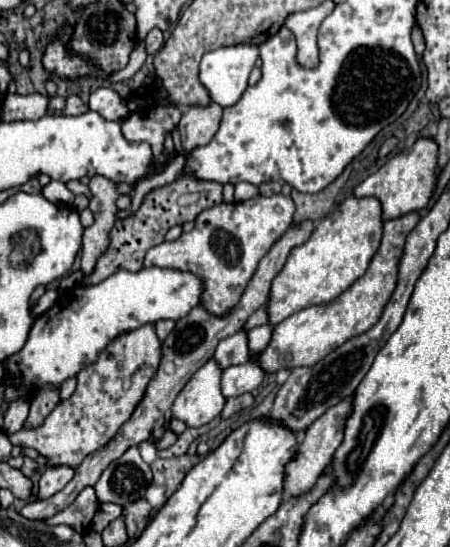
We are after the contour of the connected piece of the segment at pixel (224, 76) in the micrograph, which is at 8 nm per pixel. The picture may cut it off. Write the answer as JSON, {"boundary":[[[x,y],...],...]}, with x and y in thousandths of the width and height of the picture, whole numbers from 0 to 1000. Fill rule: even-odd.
{"boundary":[[[522,80],[522,84],[496,84],[473,95],[460,95],[442,121],[442,146],[464,165],[469,183],[496,197],[518,194],[544,168],[553,132],[567,121],[571,106],[576,106],[576,88],[567,80]]]}

